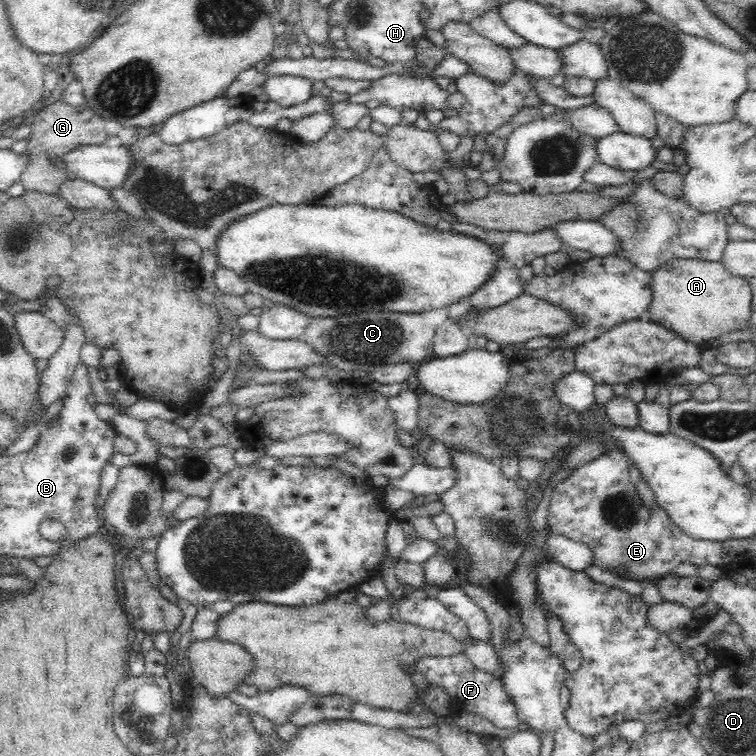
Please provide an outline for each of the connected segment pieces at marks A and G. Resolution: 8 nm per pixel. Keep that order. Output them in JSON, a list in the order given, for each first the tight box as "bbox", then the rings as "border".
[{"bbox":[650,259,752,344],"border":[[[672,259],[651,273],[650,321],[669,328],[692,344],[748,328],[752,291],[746,278],[733,276],[720,261]]]},{"bbox":[20,100,107,194],"border":[[[62,100],[43,106],[29,120],[31,134],[28,140],[28,159],[30,164],[26,166],[20,183],[26,191],[46,192],[46,194],[58,194],[58,186],[70,177],[65,168],[57,168],[51,164],[53,160],[59,160],[59,156],[70,153],[70,150],[85,145],[102,145],[107,140],[107,133],[102,125],[100,116],[90,107],[74,107]]]}]

